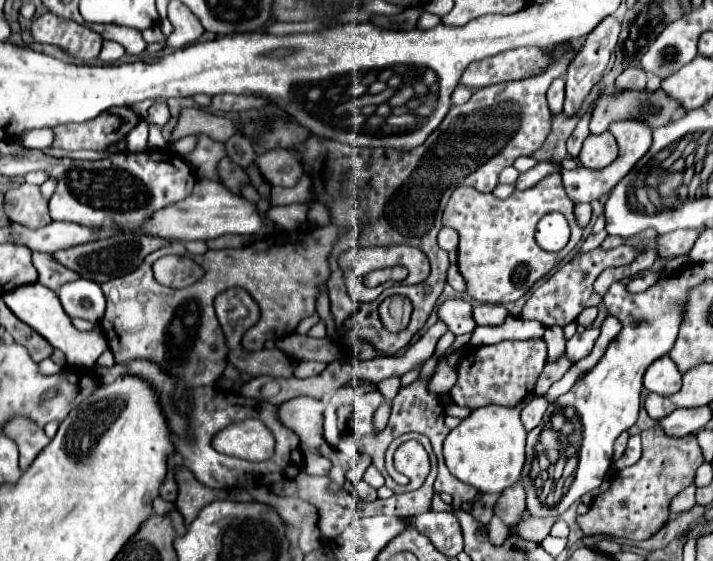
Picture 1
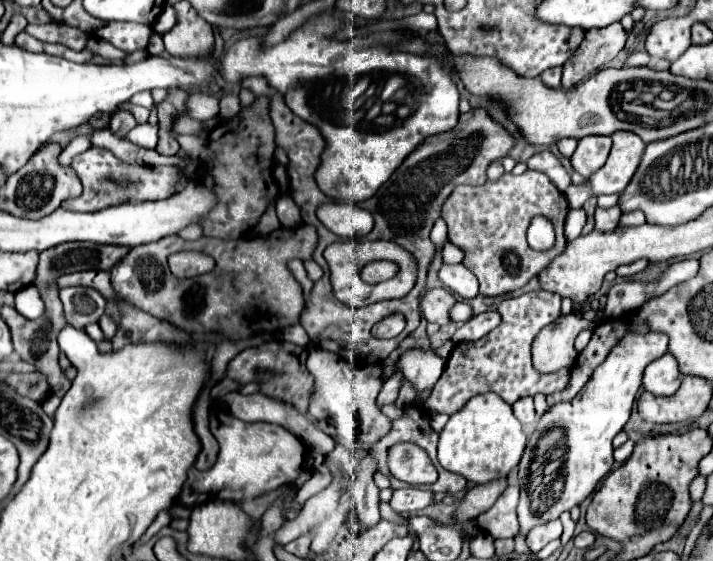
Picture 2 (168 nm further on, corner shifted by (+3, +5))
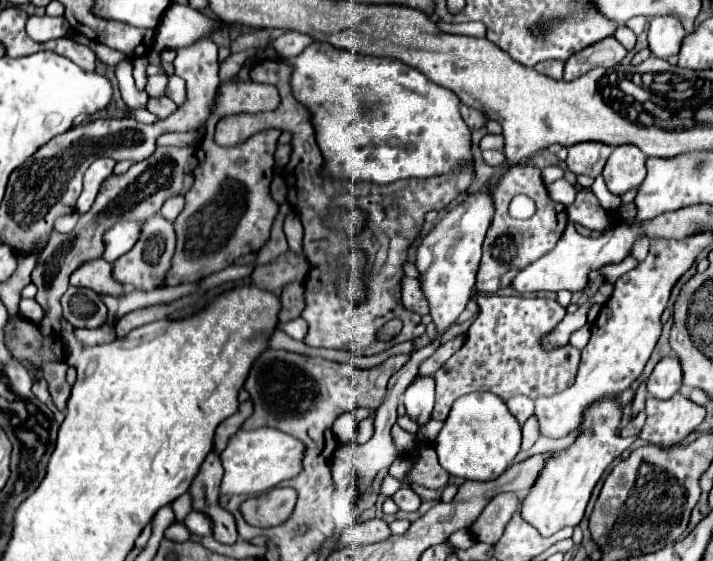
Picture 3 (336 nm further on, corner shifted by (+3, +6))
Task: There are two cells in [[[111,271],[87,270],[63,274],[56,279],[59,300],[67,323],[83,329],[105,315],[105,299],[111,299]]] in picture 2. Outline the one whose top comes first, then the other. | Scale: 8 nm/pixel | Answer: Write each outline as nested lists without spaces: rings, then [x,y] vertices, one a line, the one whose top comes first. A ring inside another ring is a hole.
[[[87,270],[63,274],[56,279],[55,285],[59,289],[69,286],[87,286],[98,290],[105,299],[111,299],[112,289],[110,282],[111,271]]]
[[[69,286],[59,289],[59,300],[63,304],[63,313],[67,323],[74,328],[83,329],[87,324],[99,322],[105,315],[105,298],[87,286]]]

